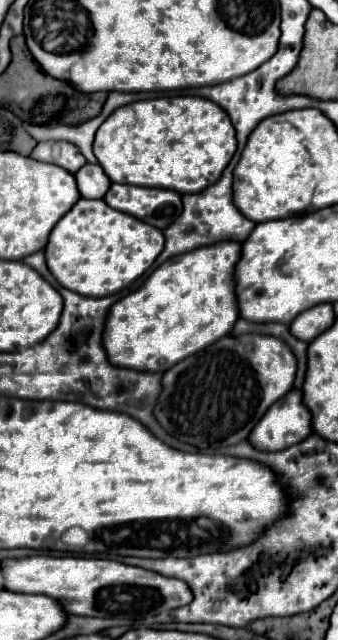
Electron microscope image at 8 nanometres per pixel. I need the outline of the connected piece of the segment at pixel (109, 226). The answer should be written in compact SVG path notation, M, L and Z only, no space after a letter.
M81 198L51 230L45 248L47 266L57 282L81 296L109 296L131 286L163 252L161 230L109 208L103 200Z

